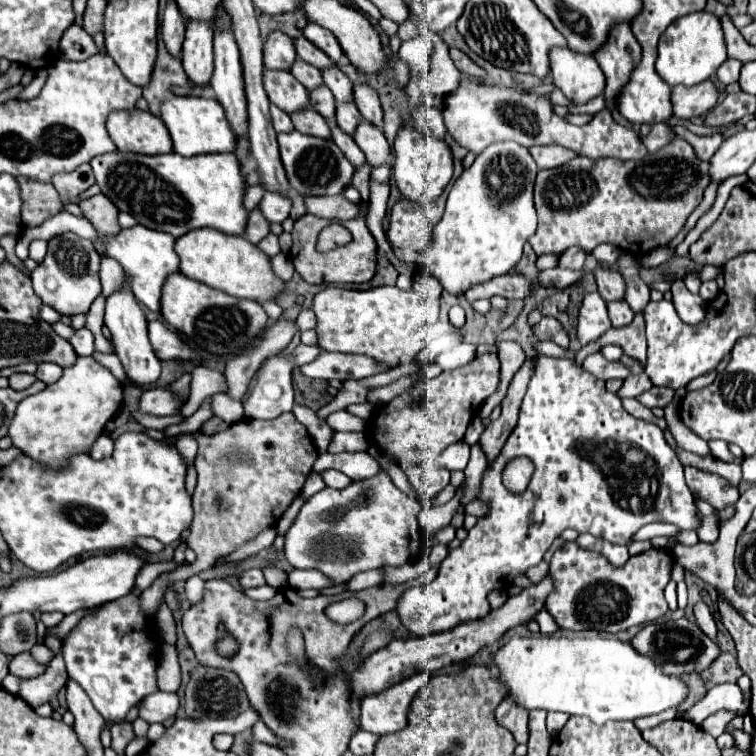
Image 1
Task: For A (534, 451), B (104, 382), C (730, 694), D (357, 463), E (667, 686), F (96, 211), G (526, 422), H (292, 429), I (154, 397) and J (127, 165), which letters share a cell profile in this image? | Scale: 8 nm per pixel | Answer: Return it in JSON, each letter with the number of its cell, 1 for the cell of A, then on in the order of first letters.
{"A":1,"B":2,"C":3,"D":4,"E":5,"F":6,"G":1,"H":7,"I":8,"J":9}

